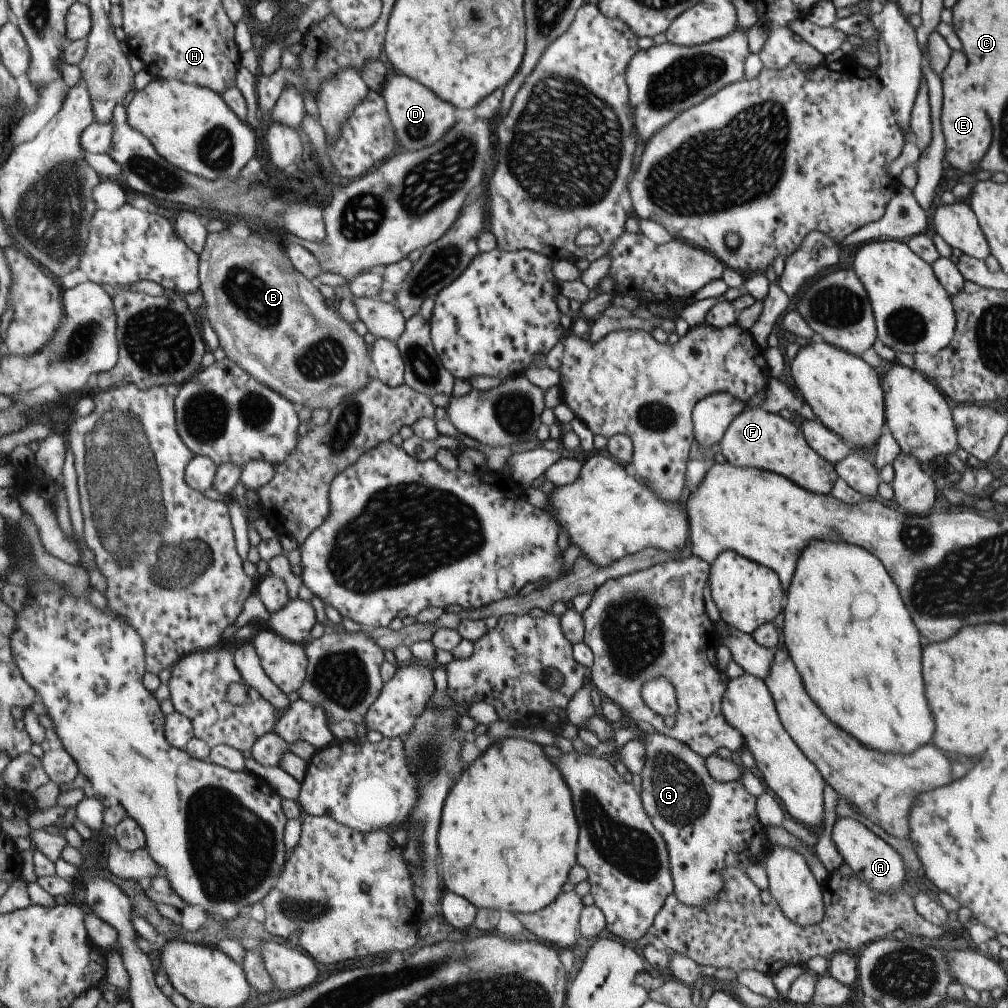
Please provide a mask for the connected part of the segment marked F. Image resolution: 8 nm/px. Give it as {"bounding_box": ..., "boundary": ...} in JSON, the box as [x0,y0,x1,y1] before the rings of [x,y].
{"bounding_box":[719,407,838,495],"boundary":[[[745,407],[725,428],[719,440],[721,455],[737,468],[755,468],[781,475],[815,494],[829,495],[838,476],[833,465],[821,458],[804,439],[799,423],[759,407]]]}

